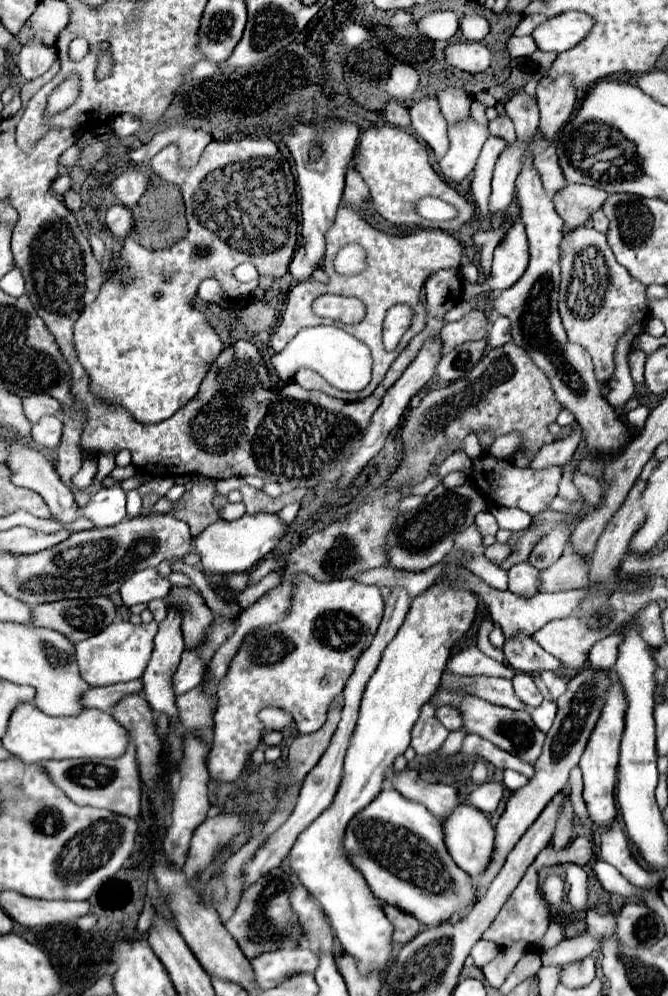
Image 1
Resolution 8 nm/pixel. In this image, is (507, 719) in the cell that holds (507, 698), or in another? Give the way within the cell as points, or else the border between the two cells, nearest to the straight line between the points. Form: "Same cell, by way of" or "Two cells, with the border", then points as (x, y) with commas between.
Two cells, with the border (442, 689), (451, 690), (457, 694), (476, 695), (478, 698), (496, 706), (503, 706), (512, 710), (524, 709), (529, 711)

